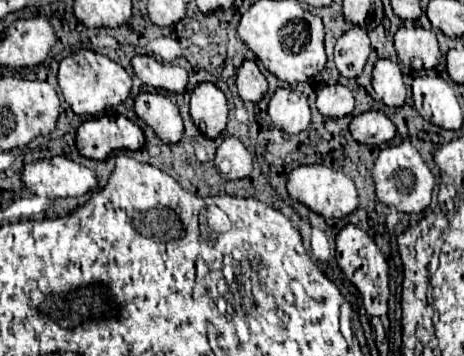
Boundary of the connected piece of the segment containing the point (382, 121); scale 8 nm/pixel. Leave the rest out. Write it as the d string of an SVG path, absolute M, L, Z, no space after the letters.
M368 110L350 122L350 134L360 144L380 146L396 136L396 126L382 112Z

